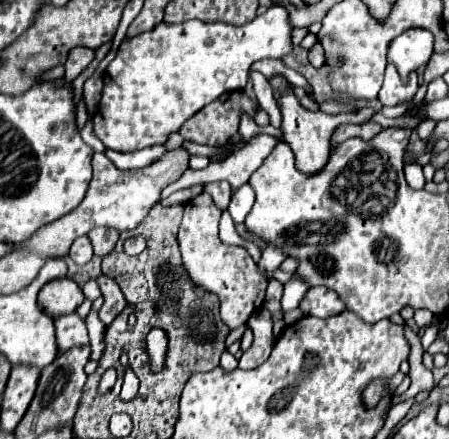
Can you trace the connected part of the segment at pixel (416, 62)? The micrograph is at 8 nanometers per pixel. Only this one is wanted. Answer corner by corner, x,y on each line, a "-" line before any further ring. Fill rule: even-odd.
409,29
389,47
389,61
395,63
401,77
417,71
433,55
433,35
427,29

